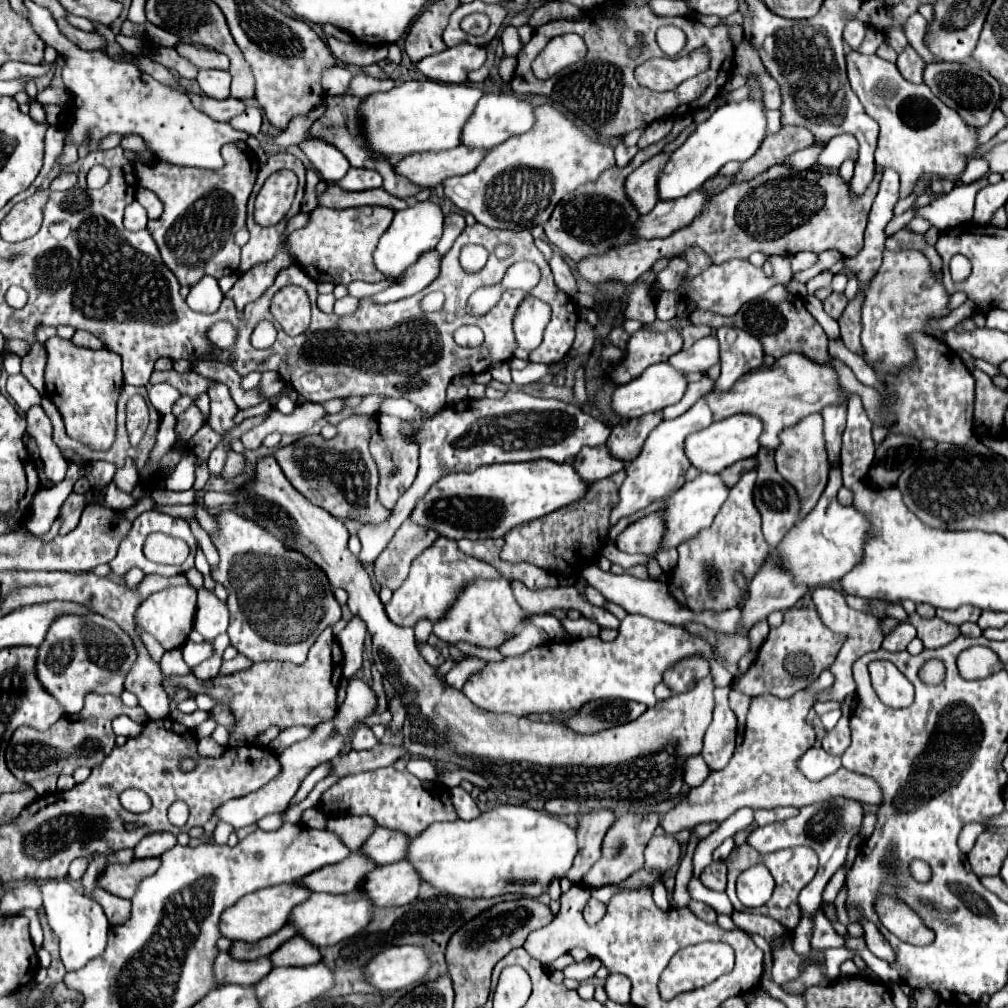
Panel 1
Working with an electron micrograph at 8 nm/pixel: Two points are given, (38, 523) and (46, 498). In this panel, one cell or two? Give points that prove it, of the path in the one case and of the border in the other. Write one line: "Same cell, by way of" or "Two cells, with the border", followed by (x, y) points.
Same cell, by way of (50, 512)

